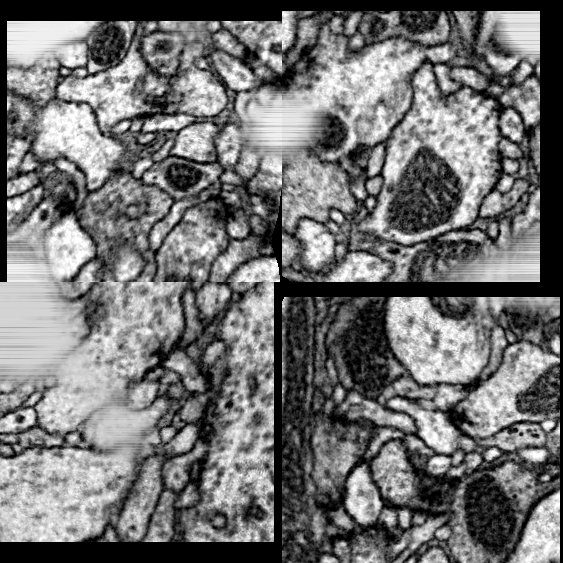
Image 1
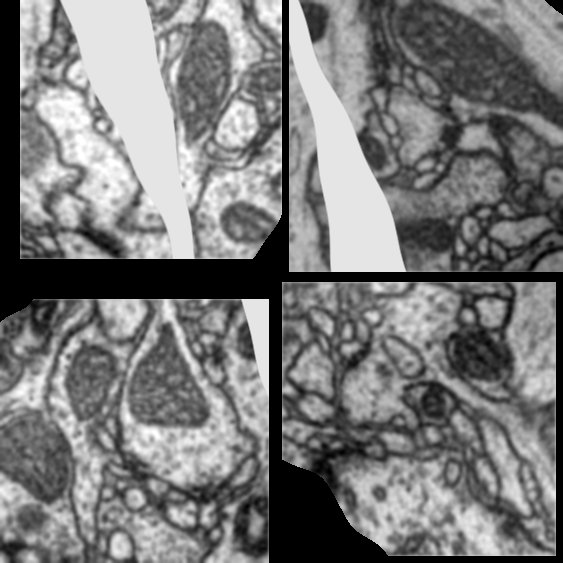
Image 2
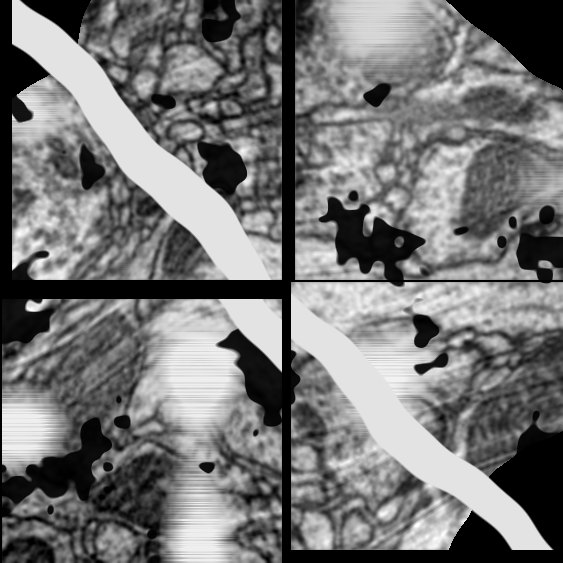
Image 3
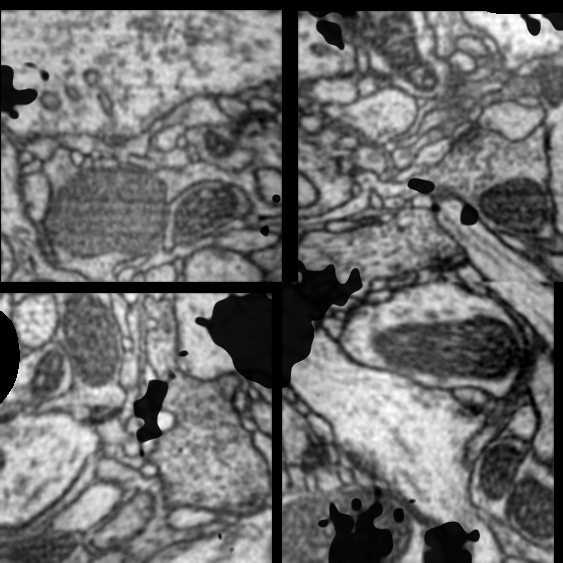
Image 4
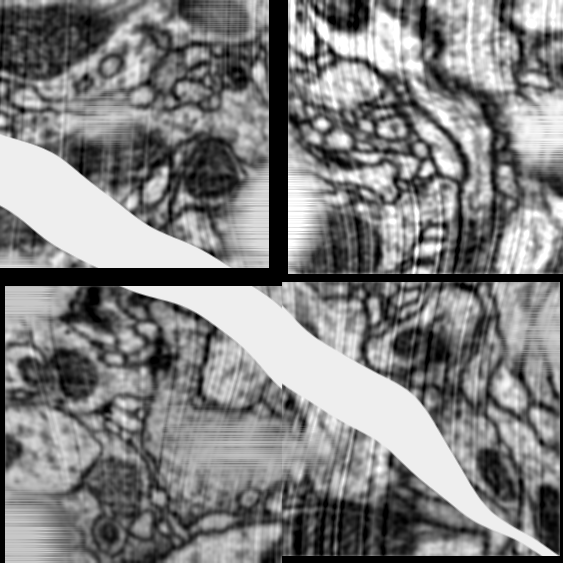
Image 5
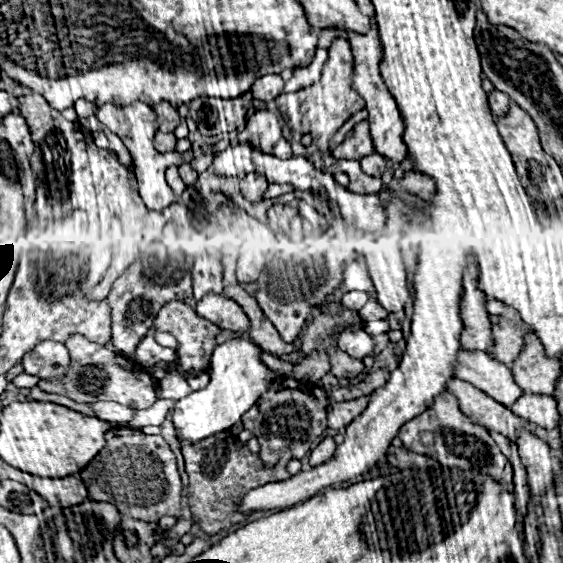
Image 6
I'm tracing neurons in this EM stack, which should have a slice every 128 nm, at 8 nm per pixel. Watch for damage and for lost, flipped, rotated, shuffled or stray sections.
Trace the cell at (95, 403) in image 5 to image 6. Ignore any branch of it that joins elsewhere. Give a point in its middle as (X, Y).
(101, 376)

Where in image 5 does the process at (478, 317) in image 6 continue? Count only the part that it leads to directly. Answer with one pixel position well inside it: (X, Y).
(476, 382)

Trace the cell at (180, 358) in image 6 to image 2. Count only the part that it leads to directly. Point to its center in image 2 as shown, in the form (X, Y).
(422, 227)

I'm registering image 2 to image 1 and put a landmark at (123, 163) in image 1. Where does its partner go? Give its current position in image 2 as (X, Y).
(328, 306)

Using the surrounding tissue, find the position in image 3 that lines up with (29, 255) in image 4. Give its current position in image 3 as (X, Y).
(59, 519)

